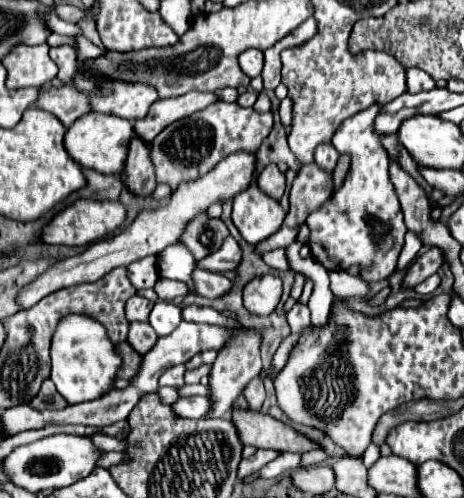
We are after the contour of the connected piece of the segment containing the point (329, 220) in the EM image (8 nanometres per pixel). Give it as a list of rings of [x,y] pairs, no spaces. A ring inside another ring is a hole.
[[[378,105],[368,107],[366,111],[358,111],[358,115],[352,115],[338,127],[332,137],[332,145],[340,153],[350,153],[350,171],[332,199],[306,219],[306,225],[310,229],[306,245],[310,247],[312,257],[330,271],[344,271],[350,265],[360,265],[360,277],[364,281],[386,279],[390,271],[396,269],[396,259],[404,245],[406,233],[400,201],[388,177],[390,155],[386,153],[386,149],[382,149],[378,135],[372,131],[378,111]]]

